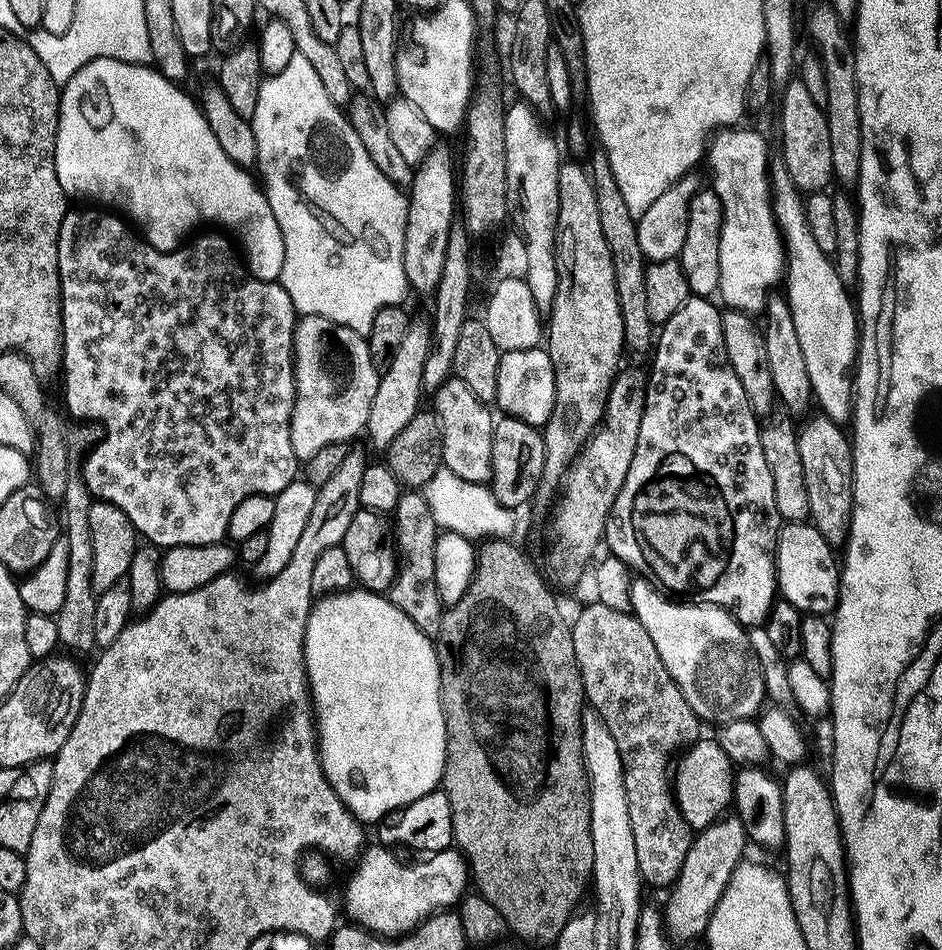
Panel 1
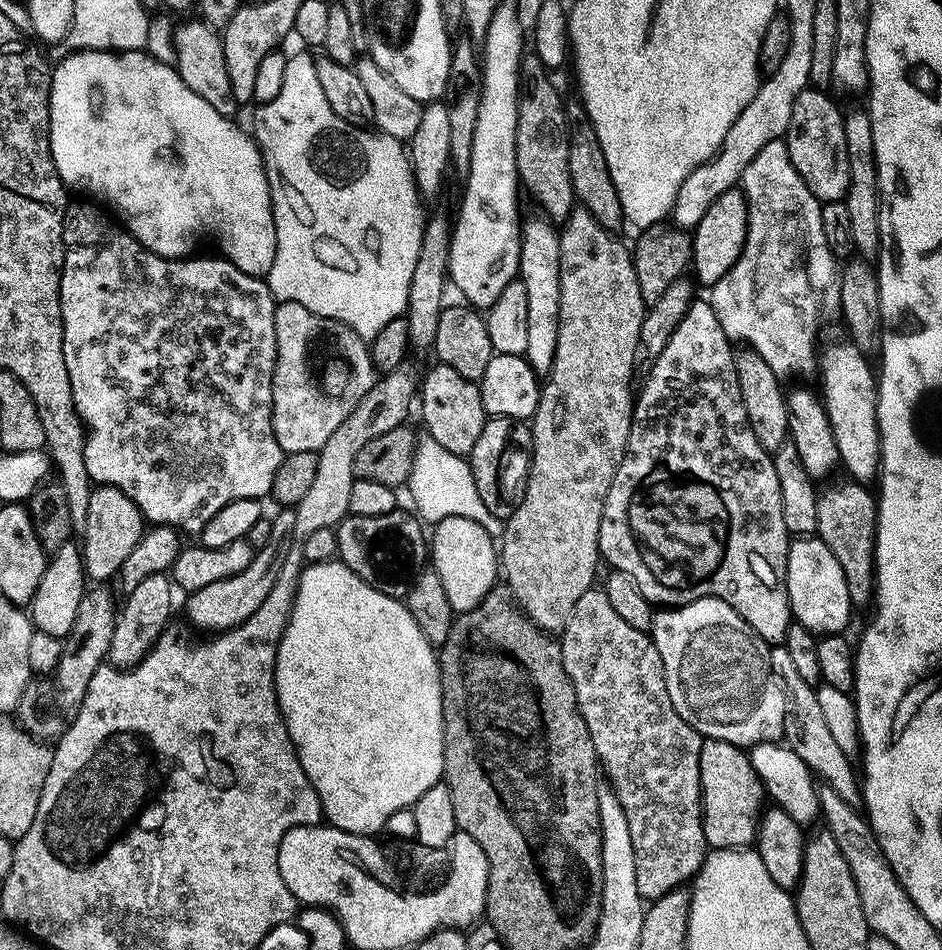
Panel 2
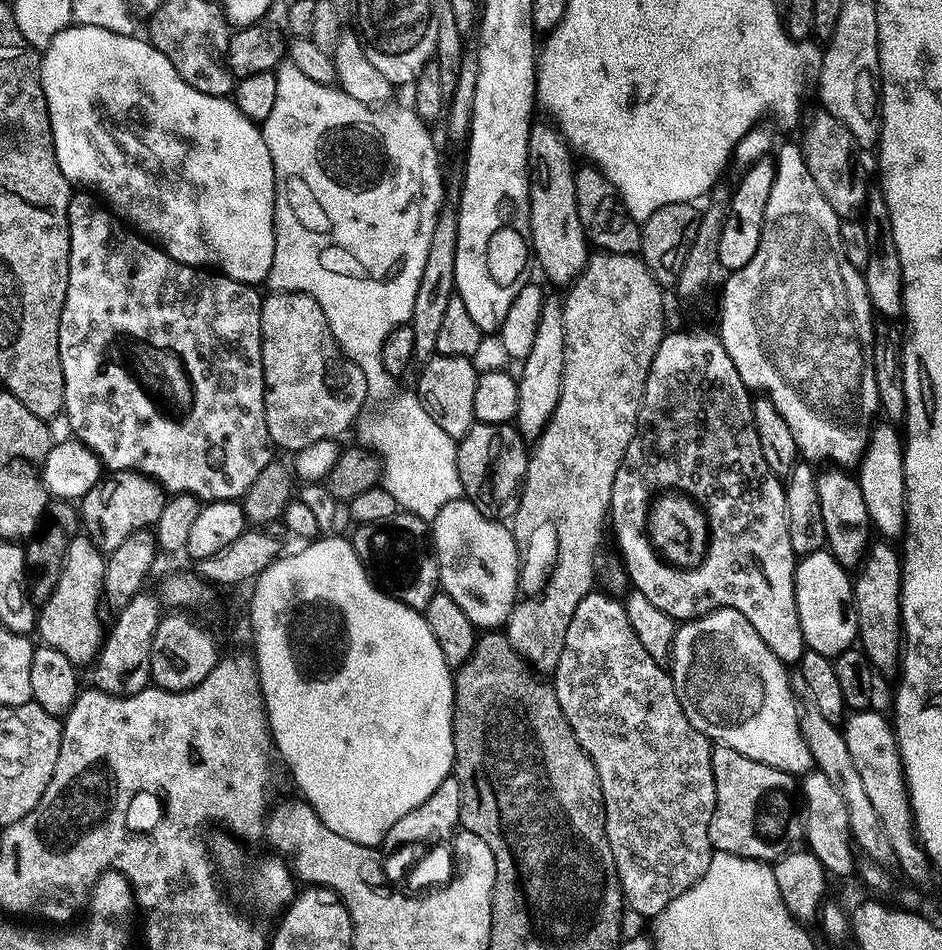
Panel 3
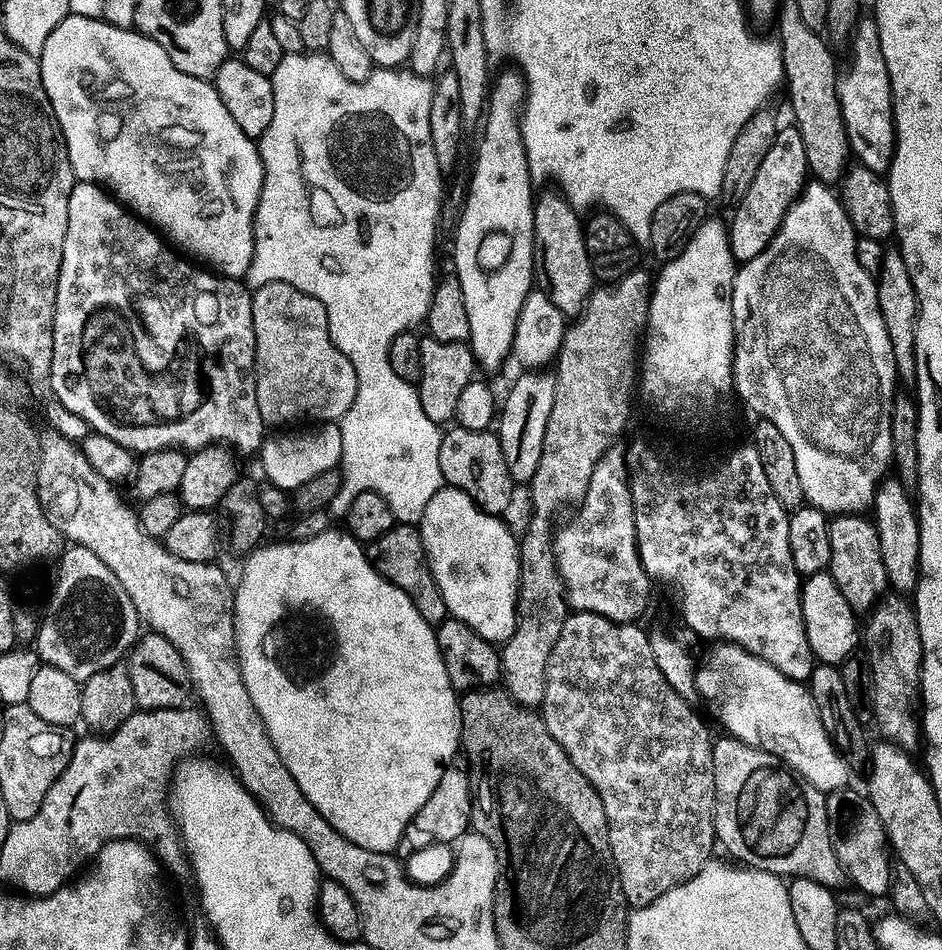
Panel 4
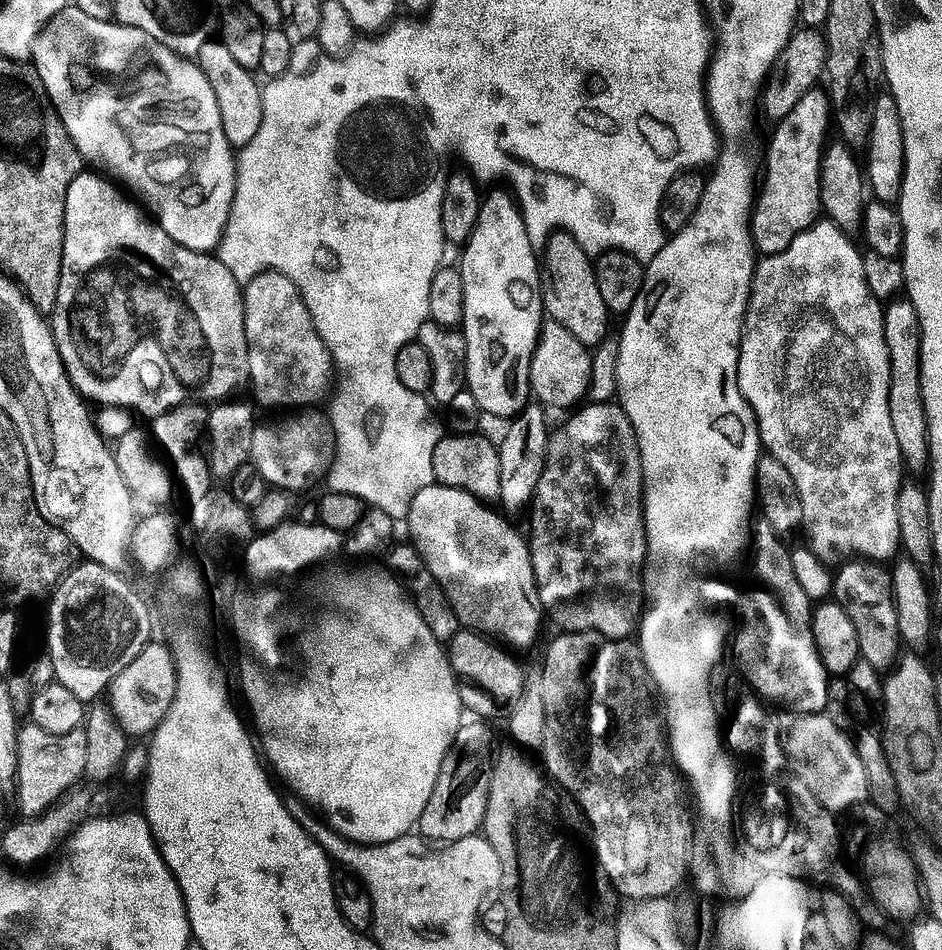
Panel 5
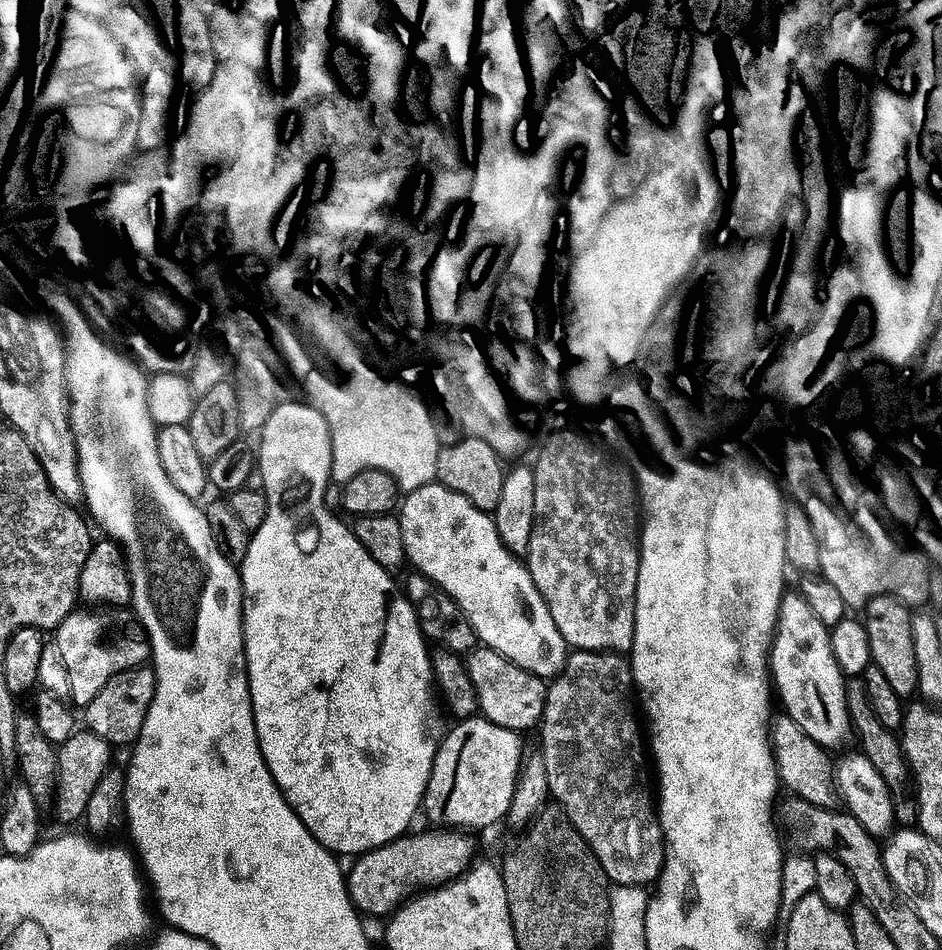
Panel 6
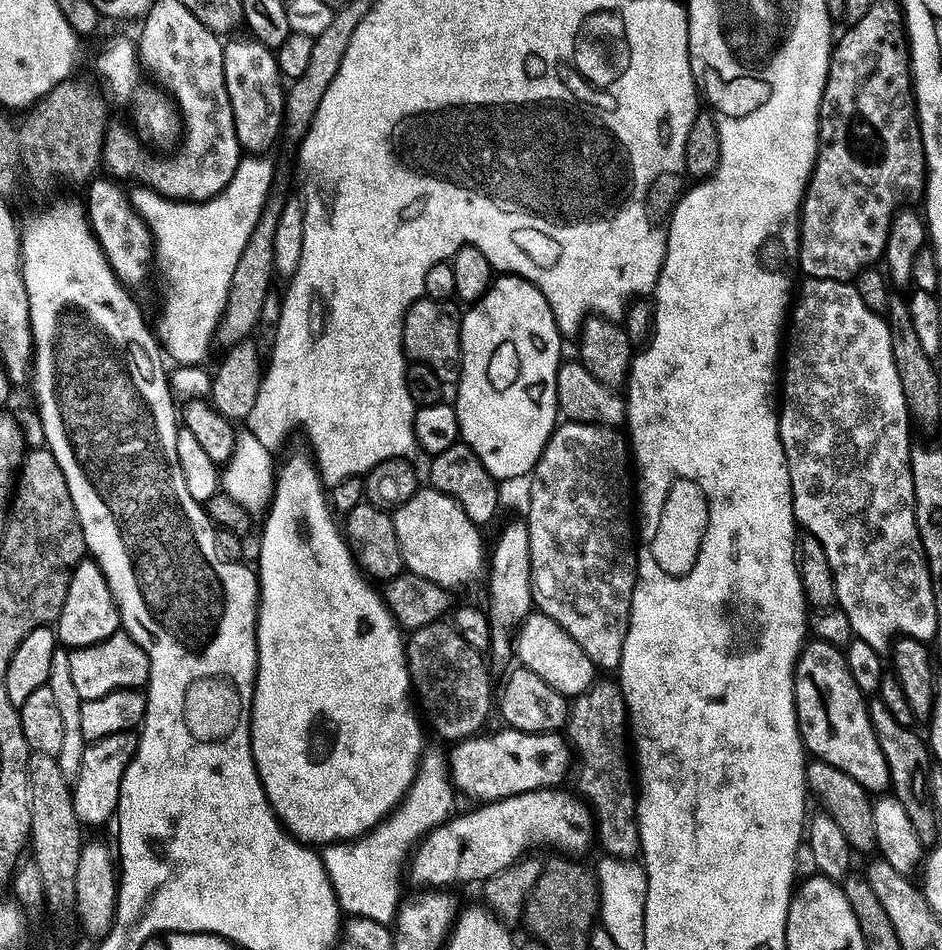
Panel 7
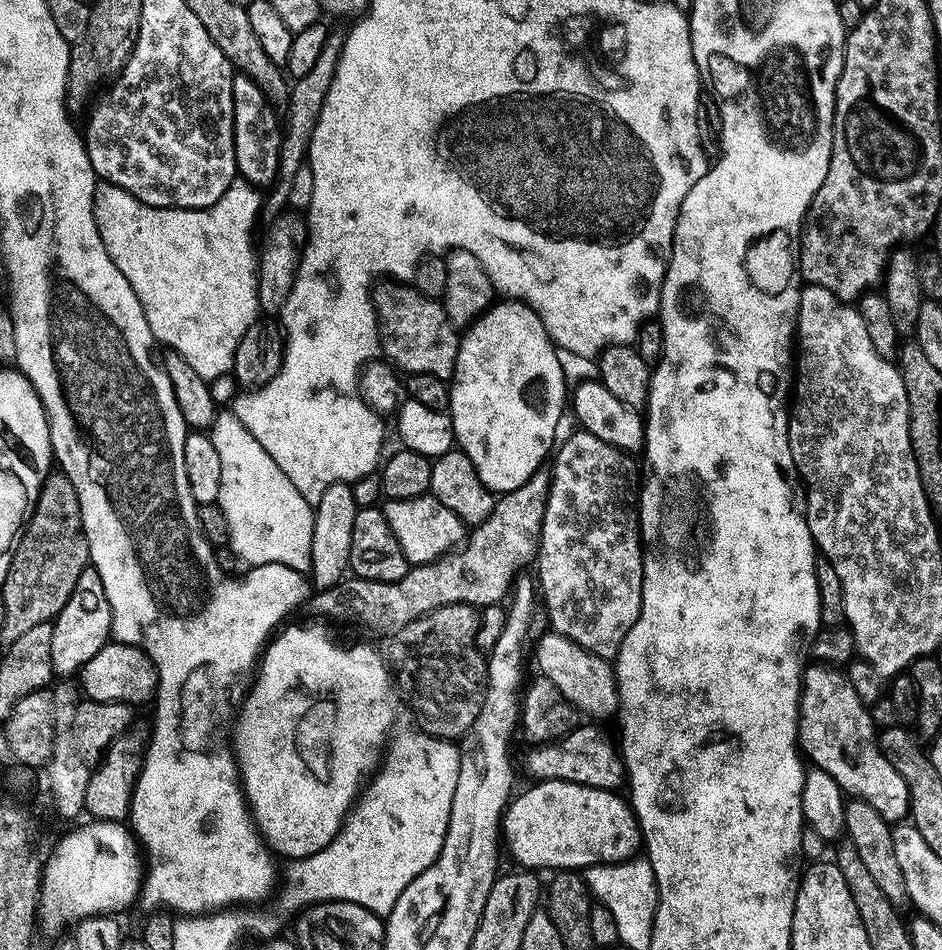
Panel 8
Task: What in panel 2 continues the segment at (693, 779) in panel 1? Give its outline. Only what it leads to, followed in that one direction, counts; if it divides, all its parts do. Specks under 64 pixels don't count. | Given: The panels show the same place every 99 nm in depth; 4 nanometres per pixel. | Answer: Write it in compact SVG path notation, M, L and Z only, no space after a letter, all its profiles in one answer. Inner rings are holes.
M705 740L702 746L702 790L709 849L751 849L758 840L762 813L766 808L766 791L751 764L749 753L743 748L735 748L730 742Z

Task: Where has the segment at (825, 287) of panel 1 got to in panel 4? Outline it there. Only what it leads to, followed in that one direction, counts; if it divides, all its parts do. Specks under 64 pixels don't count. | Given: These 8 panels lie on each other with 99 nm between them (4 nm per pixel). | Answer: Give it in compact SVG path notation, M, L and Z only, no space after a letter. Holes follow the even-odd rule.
M885 479L876 492L872 507L872 516L879 532L882 549L882 560L887 570L887 578L891 589L897 595L910 596L915 593L920 581L921 566L921 530L919 515L909 498L911 496L899 479Z

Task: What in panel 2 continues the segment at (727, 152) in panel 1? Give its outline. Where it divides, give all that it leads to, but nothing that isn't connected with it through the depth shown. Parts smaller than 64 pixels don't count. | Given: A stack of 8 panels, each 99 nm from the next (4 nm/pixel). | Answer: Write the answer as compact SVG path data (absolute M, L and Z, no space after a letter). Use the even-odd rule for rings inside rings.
M784 140L770 142L752 162L744 174L742 189L748 214L748 242L740 261L718 282L710 292L710 303L722 330L732 338L736 331L744 332L751 351L757 352L776 376L787 378L795 372L804 372L818 360L816 339L820 336L820 323L831 312L841 311L842 294L841 261L832 253L826 242L826 230L822 226L824 209L820 199L806 186L806 182L794 170L794 162L788 156Z

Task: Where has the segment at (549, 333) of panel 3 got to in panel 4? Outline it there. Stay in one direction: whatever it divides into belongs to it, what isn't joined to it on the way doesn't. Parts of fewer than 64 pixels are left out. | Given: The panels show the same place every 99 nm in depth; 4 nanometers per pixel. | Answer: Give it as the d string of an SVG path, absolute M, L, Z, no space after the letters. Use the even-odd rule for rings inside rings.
M528 370L523 373L524 377L513 386L508 392L508 397L503 397L502 407L498 412L498 435L502 442L502 454L506 454L506 466L510 466L510 474L512 475L512 481L517 486L531 485L534 474L538 474L538 466L542 466L542 454L544 453L544 447L546 446L546 426L550 426L550 414L554 414L554 398L556 397L556 378L555 375L545 374L540 370Z

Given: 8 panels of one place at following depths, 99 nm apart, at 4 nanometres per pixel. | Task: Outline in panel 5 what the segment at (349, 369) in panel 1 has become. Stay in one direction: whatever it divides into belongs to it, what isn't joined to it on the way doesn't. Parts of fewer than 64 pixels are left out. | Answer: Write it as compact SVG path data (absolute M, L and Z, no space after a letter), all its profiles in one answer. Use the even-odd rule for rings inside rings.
M263 272L244 288L246 310L246 342L248 343L248 379L256 390L255 403L261 408L292 408L288 410L312 410L327 401L334 392L337 379L332 355L322 342L314 326L314 318L294 282L281 272Z

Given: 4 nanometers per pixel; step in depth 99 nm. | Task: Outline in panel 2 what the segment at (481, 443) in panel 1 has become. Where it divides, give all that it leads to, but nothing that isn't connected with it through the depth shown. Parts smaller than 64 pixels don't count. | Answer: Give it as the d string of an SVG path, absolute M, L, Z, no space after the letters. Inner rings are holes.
M437 363L435 367L429 370L425 380L423 377L422 387L418 392L419 403L424 403L427 435L450 454L471 457L474 446L478 446L478 438L482 438L482 430L490 419L488 411L482 406L480 385L462 378L462 374L458 374L458 370L450 370L450 366Z

